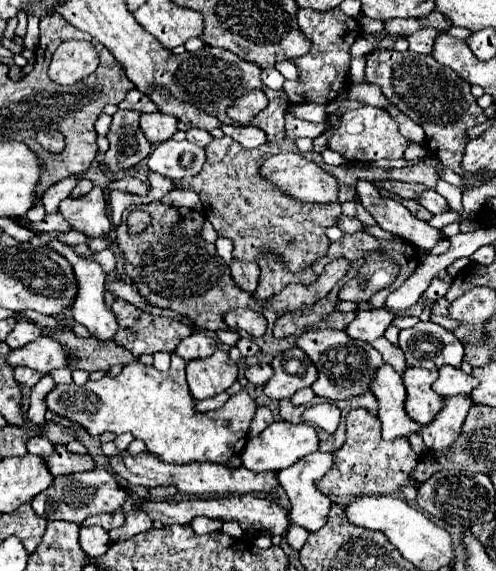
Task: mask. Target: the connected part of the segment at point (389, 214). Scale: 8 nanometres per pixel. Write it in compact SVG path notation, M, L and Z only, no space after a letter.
M364 179L356 181L356 193L364 209L376 219L376 223L384 231L404 237L406 241L414 243L416 247L422 247L424 251L434 249L444 239L440 229L434 229L428 223L416 219L400 201L382 197L374 183Z

